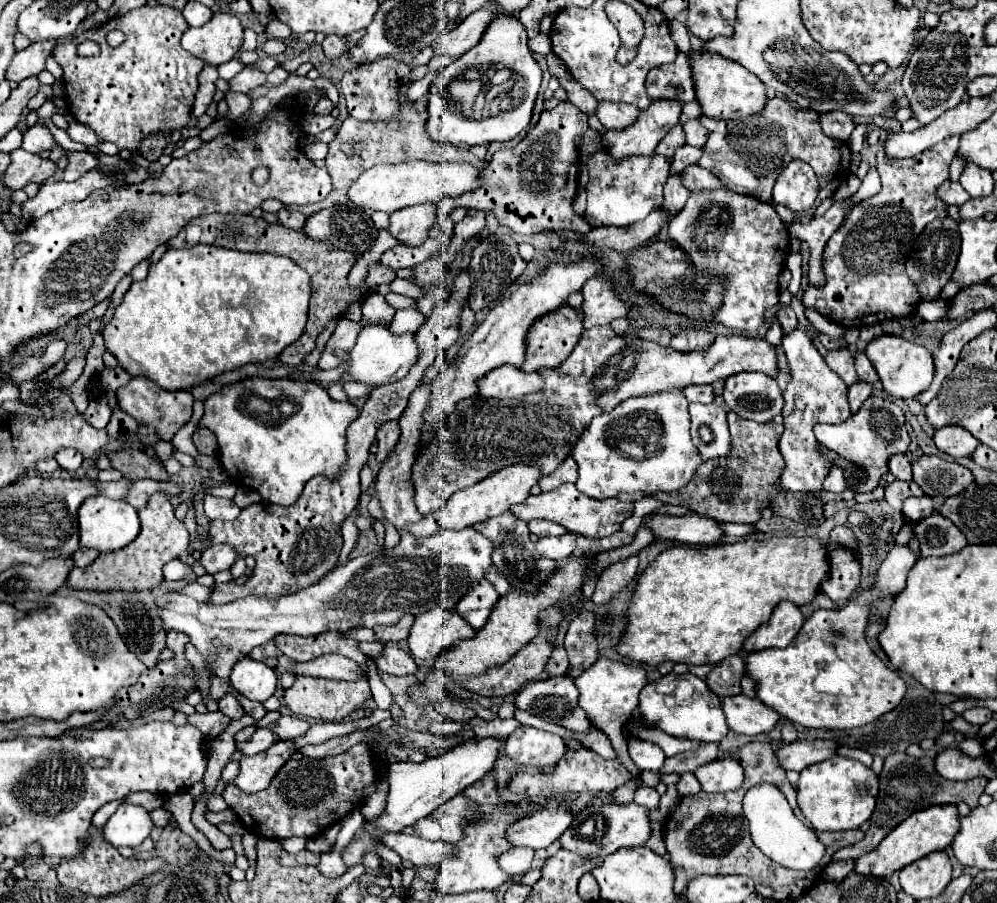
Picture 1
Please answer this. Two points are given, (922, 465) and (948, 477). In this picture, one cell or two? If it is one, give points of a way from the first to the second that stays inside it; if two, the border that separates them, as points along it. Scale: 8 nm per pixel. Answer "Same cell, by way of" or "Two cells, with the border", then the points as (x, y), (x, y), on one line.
Same cell, by way of (935, 472)

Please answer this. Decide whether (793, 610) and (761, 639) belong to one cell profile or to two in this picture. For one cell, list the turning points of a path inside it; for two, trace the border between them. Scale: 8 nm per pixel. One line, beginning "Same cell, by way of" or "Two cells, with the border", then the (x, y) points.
Same cell, by way of (780, 628)

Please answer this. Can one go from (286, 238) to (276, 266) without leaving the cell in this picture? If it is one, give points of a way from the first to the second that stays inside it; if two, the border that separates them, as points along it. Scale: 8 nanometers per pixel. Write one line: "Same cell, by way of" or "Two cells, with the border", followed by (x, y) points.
Two cells, with the border (225, 248), (249, 253), (272, 253), (273, 255), (292, 259), (303, 271), (309, 274), (311, 280), (312, 293), (308, 311)

